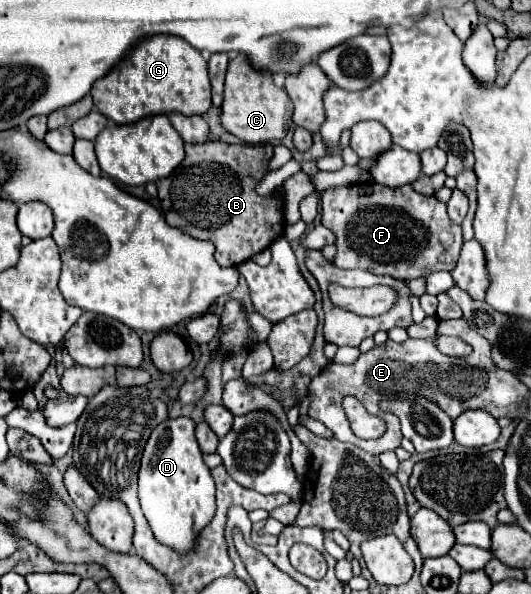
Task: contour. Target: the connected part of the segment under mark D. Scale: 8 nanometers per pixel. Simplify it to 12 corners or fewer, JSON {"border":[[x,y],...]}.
{"border":[[189,417],[159,423],[141,457],[153,537],[185,555],[215,513]]}

